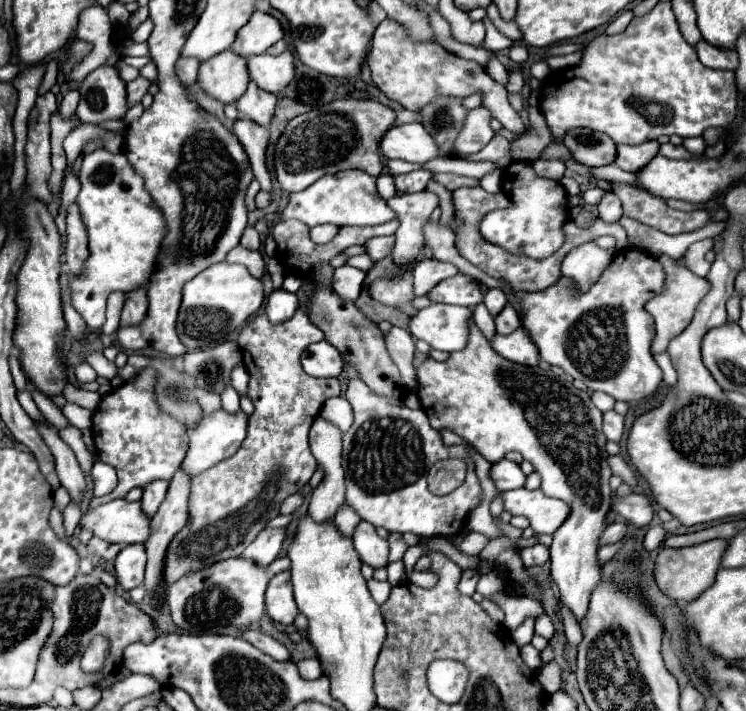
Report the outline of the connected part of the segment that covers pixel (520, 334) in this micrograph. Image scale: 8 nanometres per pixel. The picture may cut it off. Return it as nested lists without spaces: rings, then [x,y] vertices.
[[[522,326],[518,330],[514,330],[512,334],[508,334],[508,336],[494,334],[492,348],[500,356],[504,356],[504,358],[508,358],[508,360],[512,360],[516,364],[538,366],[538,360],[540,360],[538,346],[530,340],[530,336],[526,334],[526,330]]]

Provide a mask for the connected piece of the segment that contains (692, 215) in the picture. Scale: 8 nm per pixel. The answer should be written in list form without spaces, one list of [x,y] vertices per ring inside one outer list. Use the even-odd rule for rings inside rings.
[[[618,184],[612,190],[616,192],[616,196],[622,202],[624,216],[634,218],[634,220],[638,220],[646,226],[652,226],[656,230],[662,230],[666,234],[692,232],[710,222],[708,212],[672,210],[662,198],[656,198],[638,186]]]

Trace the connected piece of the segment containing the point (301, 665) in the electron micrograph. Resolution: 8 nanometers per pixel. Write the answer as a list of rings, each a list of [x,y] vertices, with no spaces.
[[[318,658],[300,660],[296,666],[298,666],[300,676],[306,678],[306,680],[312,680],[312,678],[320,678],[322,676],[322,668],[320,668],[320,660]]]

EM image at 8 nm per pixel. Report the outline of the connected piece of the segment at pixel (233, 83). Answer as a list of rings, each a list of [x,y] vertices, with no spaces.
[[[224,50],[200,64],[198,82],[210,96],[224,104],[238,100],[244,94],[248,80],[246,58],[234,50]]]

